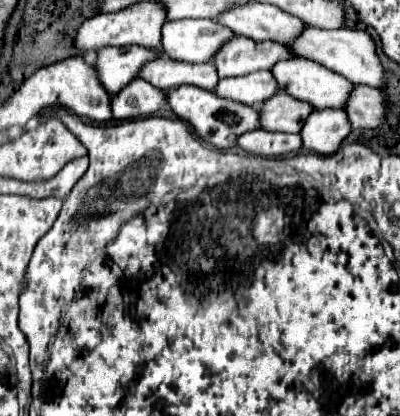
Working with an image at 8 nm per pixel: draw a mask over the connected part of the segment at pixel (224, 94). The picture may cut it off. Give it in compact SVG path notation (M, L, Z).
M259 70L253 74L223 78L213 90L219 98L229 98L253 108L259 108L267 98L277 92L277 82L269 70Z

